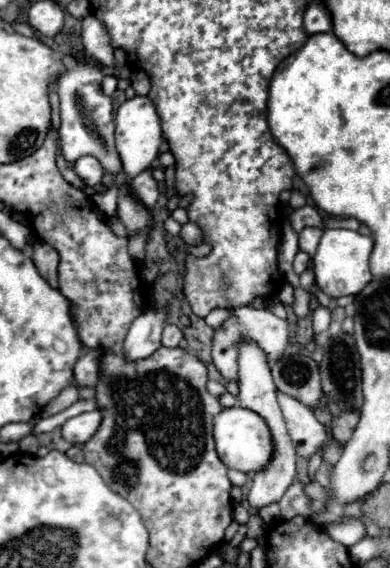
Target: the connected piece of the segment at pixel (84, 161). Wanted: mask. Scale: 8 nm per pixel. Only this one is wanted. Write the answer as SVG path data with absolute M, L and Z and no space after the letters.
M90 155L80 157L80 159L76 161L74 171L78 173L78 177L80 177L88 187L100 185L100 181L102 181L102 177L104 177L104 167L100 165L100 161L98 161L96 157L90 157Z

